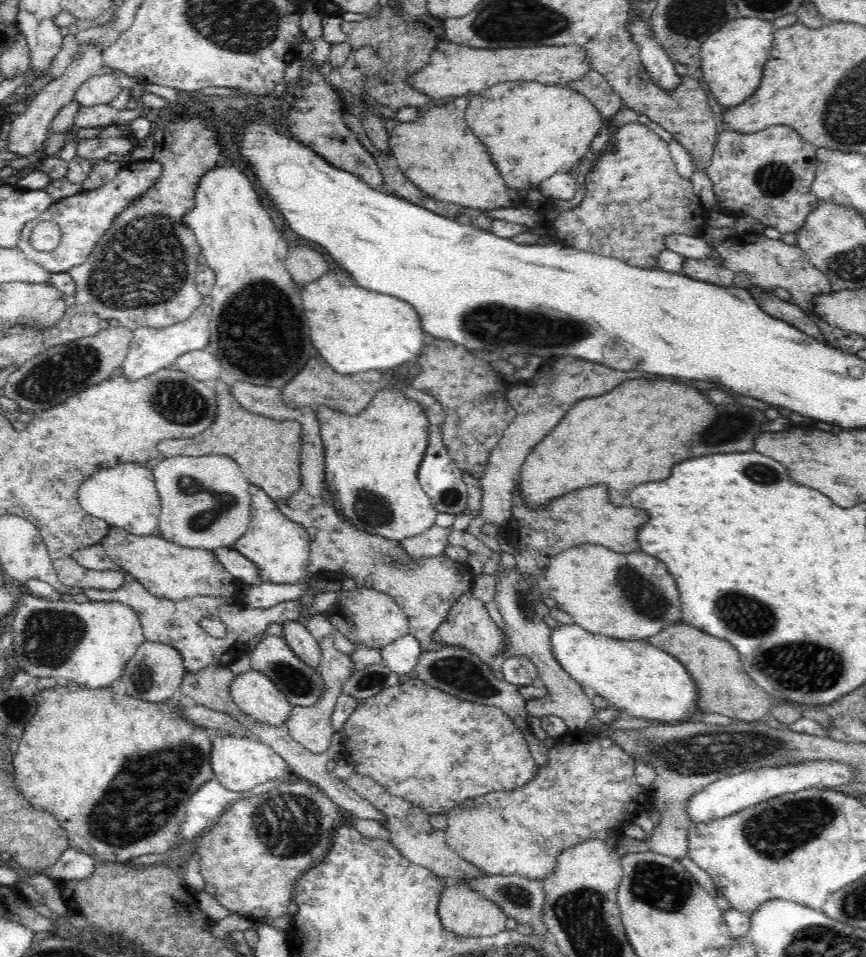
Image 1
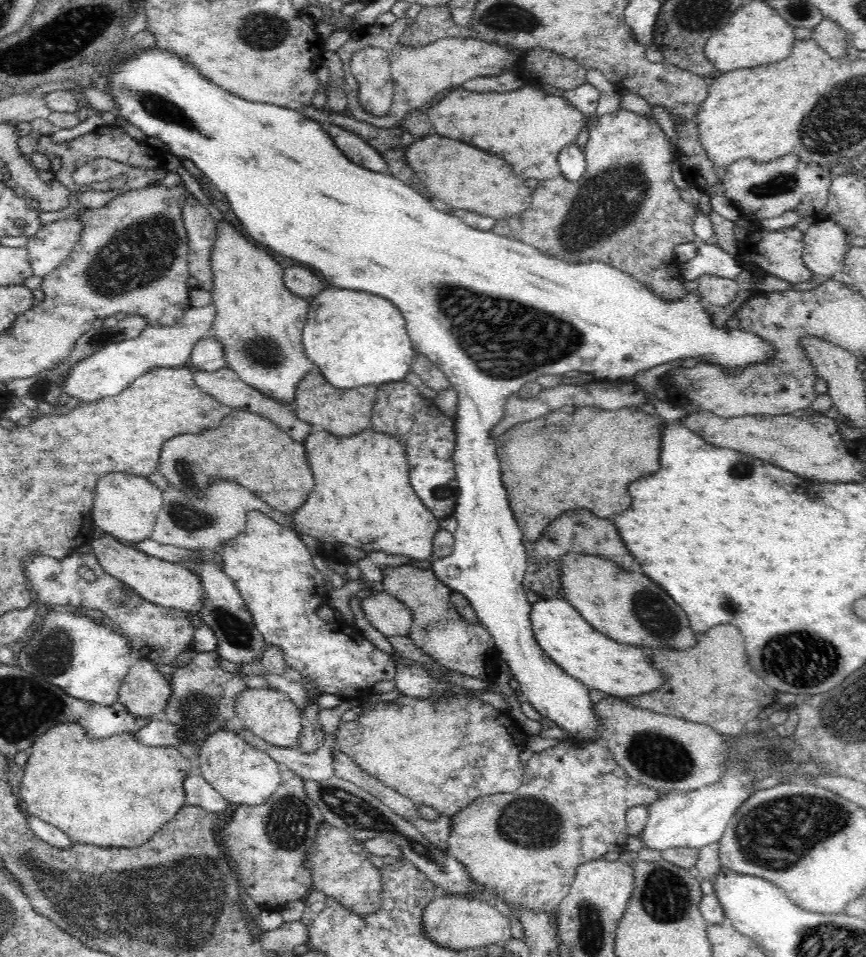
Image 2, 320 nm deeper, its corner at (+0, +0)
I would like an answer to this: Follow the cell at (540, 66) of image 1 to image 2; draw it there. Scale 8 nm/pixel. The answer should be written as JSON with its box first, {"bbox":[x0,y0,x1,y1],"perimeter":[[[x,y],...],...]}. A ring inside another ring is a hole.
{"bbox":[335,18,524,128],"perimeter":[[[398,18],[390,26],[381,26],[377,24],[368,24],[364,27],[355,28],[349,36],[349,41],[335,50],[340,57],[342,70],[344,71],[344,95],[347,99],[346,108],[350,116],[362,122],[369,122],[378,128],[390,128],[400,125],[406,114],[412,110],[424,106],[430,102],[438,92],[442,90],[453,90],[459,88],[466,81],[472,80],[479,76],[494,76],[500,74],[504,68],[514,66],[524,51],[508,51],[504,46],[496,43],[489,43],[482,39],[472,36],[468,37],[444,37],[436,42],[421,47],[410,47],[402,45],[399,37],[410,26],[416,22],[416,18]],[[364,47],[380,47],[388,52],[388,58],[391,64],[391,77],[393,78],[392,106],[386,116],[374,116],[366,112],[358,100],[359,84],[355,76],[351,73],[350,59],[355,52],[362,50]],[[354,92],[354,100],[352,100]],[[350,106],[350,108],[348,108]]]}

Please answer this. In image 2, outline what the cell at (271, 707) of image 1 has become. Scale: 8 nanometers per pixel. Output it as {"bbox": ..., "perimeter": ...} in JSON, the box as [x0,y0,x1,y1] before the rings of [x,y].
{"bbox":[236,688,302,748],"perimeter":[[[274,688],[248,689],[236,698],[236,717],[246,729],[265,740],[268,744],[280,748],[299,746],[300,730],[302,730],[302,714],[290,697]]]}

